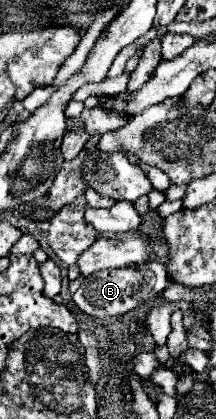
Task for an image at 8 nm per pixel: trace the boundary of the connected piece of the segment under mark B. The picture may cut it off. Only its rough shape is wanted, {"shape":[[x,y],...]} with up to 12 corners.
{"shape":[[157,261],[89,275],[73,301],[113,317],[167,285]]}

